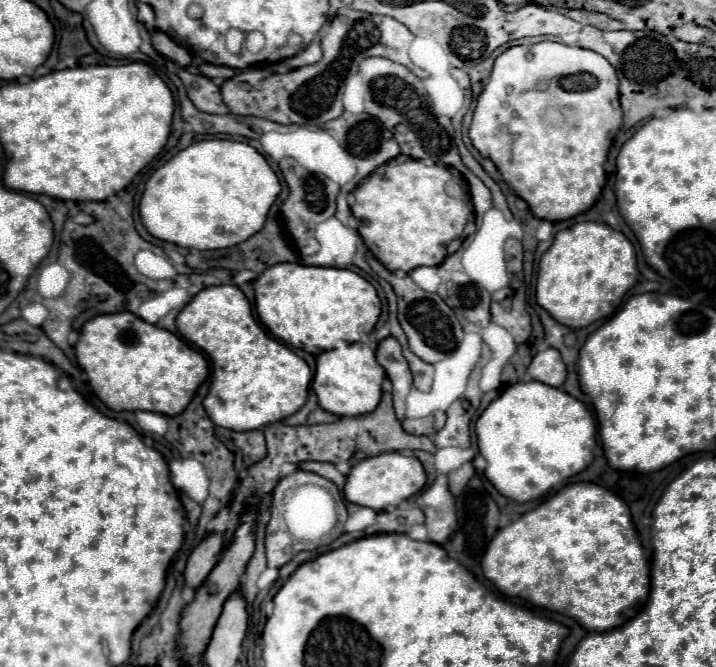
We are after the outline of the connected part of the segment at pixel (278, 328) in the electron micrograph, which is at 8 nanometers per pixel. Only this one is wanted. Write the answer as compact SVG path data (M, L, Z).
M276 264L264 270L256 278L254 292L260 322L284 344L302 348L314 356L336 348L340 342L344 344L360 342L374 330L380 316L380 298L376 294L376 288L352 270L302 266L302 264Z

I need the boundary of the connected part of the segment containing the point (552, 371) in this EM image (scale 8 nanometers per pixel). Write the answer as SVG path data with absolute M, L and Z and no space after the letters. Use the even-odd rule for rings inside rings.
M548 348L534 356L532 364L528 366L528 374L532 380L538 380L552 388L560 388L566 380L566 366L560 358L560 352L554 348Z

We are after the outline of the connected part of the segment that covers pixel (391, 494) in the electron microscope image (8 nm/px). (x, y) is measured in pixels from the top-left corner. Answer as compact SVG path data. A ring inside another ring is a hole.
M382 452L380 456L370 456L356 462L346 478L344 496L348 502L358 506L368 506L376 512L396 508L402 500L418 494L426 486L426 472L416 456L402 452Z

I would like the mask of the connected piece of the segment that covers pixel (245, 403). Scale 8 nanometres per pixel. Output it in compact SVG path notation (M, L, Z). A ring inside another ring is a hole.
M208 286L200 290L180 310L176 328L212 360L212 384L204 408L214 424L238 432L258 430L288 418L304 406L312 380L308 364L260 326L238 286Z

